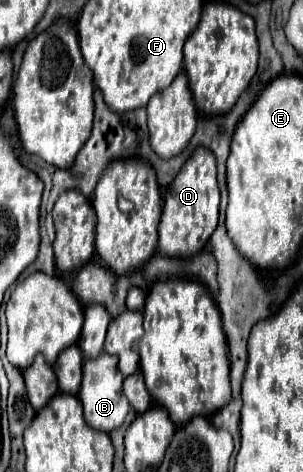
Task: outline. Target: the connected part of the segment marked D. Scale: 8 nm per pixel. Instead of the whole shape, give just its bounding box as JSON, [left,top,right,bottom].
[158,147,220,257]

